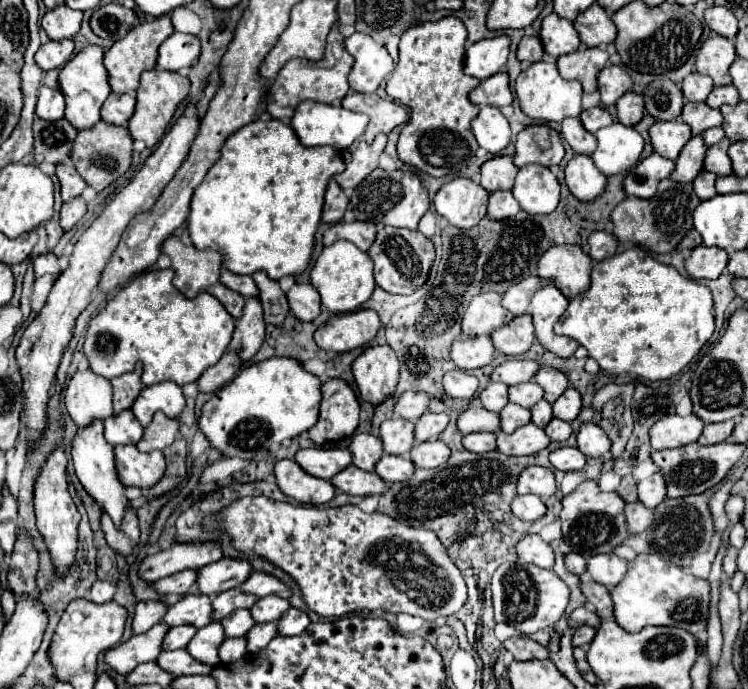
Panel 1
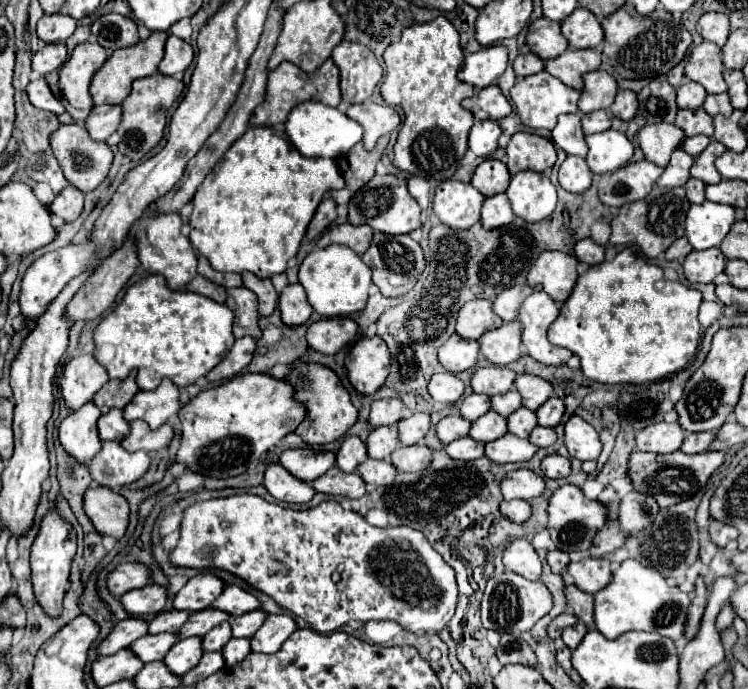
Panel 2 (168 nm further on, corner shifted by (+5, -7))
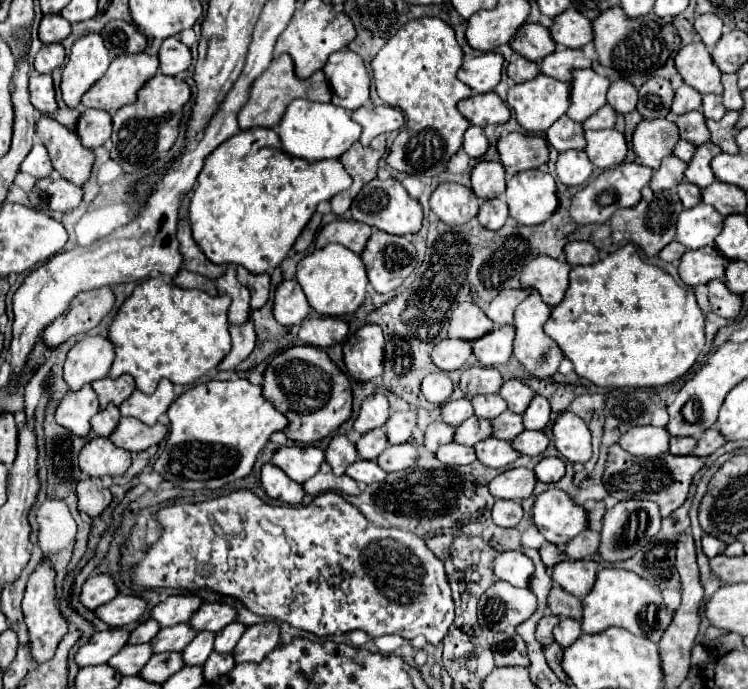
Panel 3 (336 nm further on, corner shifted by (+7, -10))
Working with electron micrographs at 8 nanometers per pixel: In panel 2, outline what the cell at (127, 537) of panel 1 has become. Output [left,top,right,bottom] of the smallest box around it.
[84,487,130,539]

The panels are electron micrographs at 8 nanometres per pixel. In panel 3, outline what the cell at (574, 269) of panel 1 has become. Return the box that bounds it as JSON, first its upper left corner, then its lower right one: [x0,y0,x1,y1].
[520,256,570,308]

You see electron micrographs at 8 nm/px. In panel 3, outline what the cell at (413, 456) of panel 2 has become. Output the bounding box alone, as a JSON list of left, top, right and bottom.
[378,444,418,472]

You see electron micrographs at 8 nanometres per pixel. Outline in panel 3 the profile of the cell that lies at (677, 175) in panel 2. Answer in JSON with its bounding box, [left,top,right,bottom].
[650,154,686,190]

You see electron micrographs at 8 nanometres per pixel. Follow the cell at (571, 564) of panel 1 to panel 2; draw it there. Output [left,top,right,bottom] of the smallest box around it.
[548,551,570,573]

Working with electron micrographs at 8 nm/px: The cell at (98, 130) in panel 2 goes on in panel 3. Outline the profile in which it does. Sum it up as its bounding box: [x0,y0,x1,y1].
[78,110,112,150]

